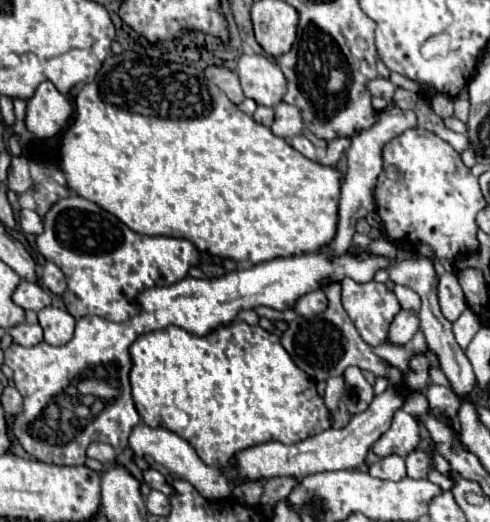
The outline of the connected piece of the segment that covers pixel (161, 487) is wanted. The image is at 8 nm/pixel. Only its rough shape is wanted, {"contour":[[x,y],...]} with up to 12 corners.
{"contour":[[157,470],[145,472],[145,482],[167,496],[175,494]]}

